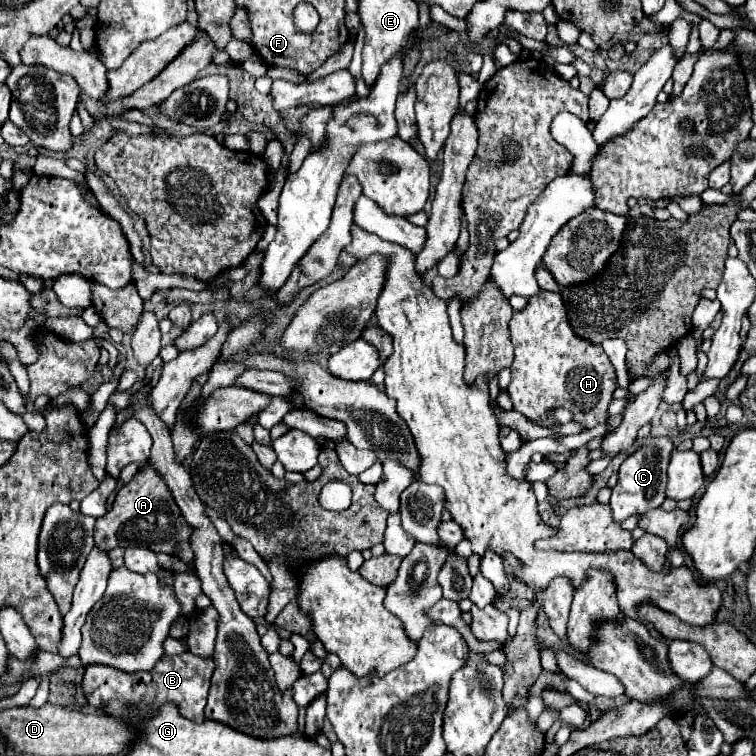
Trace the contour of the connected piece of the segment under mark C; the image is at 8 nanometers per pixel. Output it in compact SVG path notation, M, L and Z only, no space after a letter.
M656 437L654 441L648 441L642 449L632 453L618 469L618 483L612 489L610 497L610 507L612 507L612 517L614 521L624 521L632 515L644 513L648 509L660 507L662 501L666 499L664 487L666 487L666 467L670 461L672 453L672 441L670 437Z

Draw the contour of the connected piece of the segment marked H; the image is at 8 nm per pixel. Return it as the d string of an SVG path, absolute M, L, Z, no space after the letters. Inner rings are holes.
M542 289L538 295L528 299L528 305L522 311L514 311L514 315L510 319L510 337L514 343L514 363L510 367L512 381L508 385L508 393L510 393L510 399L512 399L516 411L524 413L530 421L534 421L542 427L546 427L546 423L554 425L554 417L548 413L548 409L554 409L554 407L570 409L574 413L574 419L584 423L586 429L596 427L598 423L604 423L608 419L606 409L608 409L608 405L612 401L612 393L616 389L614 367L600 345L592 345L592 343L576 337L576 333L568 325L566 309L564 309L564 303L558 293Z

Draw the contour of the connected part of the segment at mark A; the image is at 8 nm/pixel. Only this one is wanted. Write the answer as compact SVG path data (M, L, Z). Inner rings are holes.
M150 463L118 491L110 513L96 521L94 537L96 547L104 551L110 551L114 547L148 547L154 553L180 557L184 563L190 563L194 559L194 553L190 549L190 525L184 521L164 477Z

